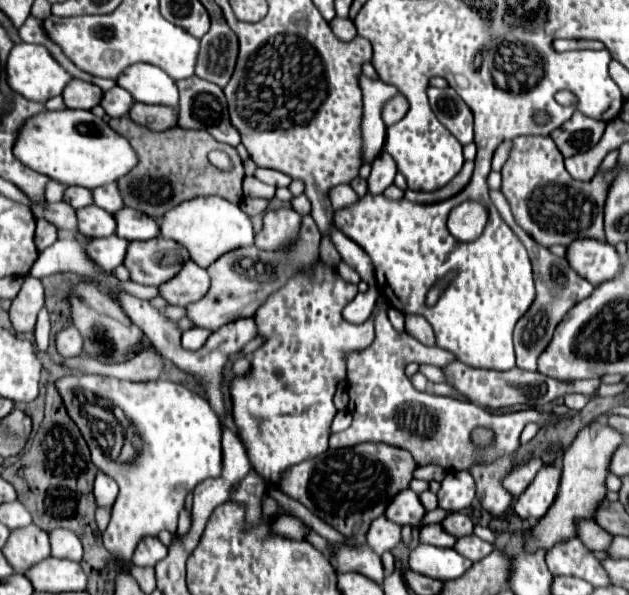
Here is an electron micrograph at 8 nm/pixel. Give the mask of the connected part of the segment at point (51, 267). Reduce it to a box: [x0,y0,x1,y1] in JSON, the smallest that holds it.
[29,238,105,286]

